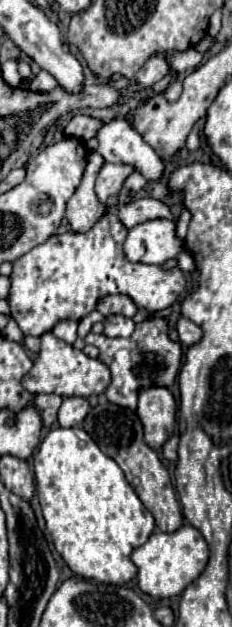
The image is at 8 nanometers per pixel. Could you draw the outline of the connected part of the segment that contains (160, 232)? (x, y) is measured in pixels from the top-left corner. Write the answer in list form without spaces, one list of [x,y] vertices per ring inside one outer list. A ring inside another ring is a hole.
[[[153,219],[135,225],[125,241],[125,255],[129,261],[163,265],[183,251],[183,239],[175,233],[177,225],[169,219]]]

